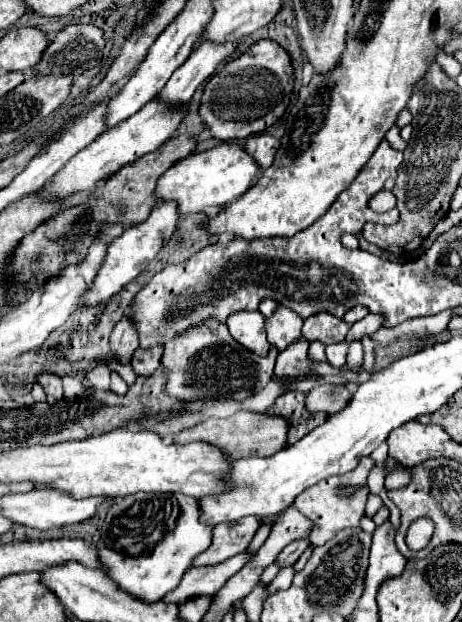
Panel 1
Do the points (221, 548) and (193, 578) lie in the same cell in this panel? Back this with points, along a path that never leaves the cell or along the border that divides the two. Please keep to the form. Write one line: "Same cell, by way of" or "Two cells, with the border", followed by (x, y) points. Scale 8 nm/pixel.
Two cells, with the border (191, 566), (217, 565), (240, 553)

